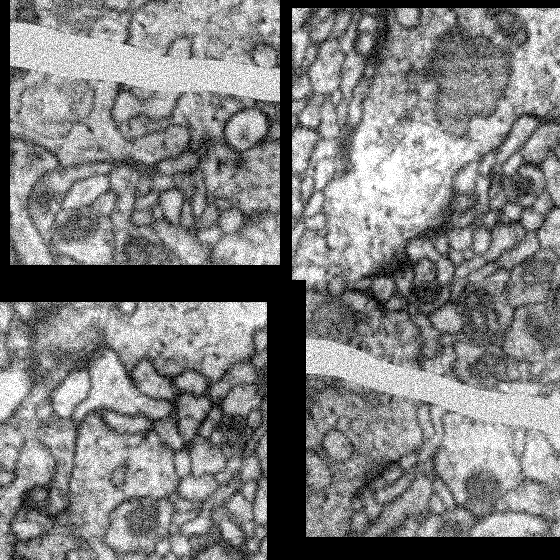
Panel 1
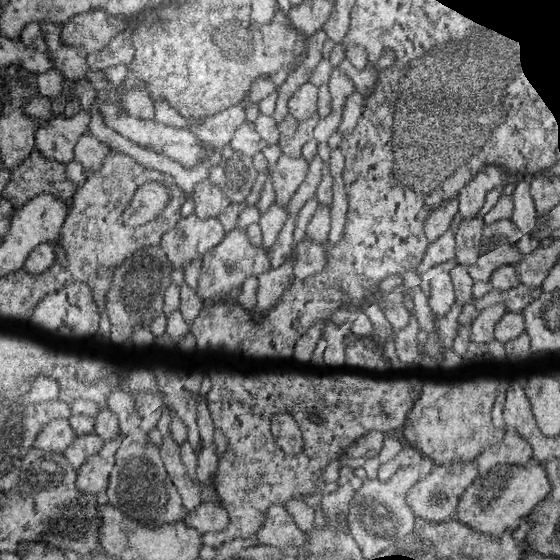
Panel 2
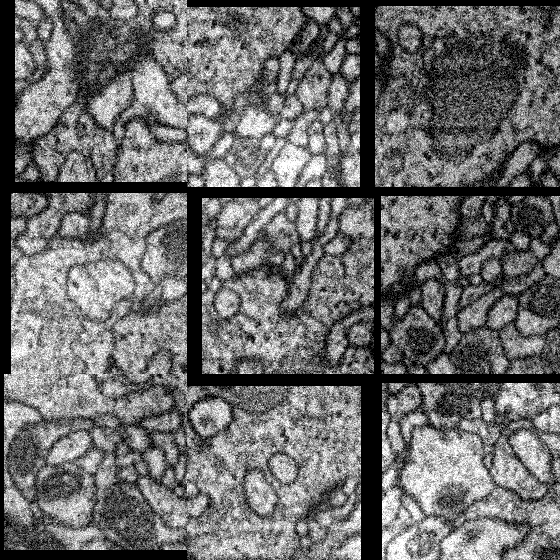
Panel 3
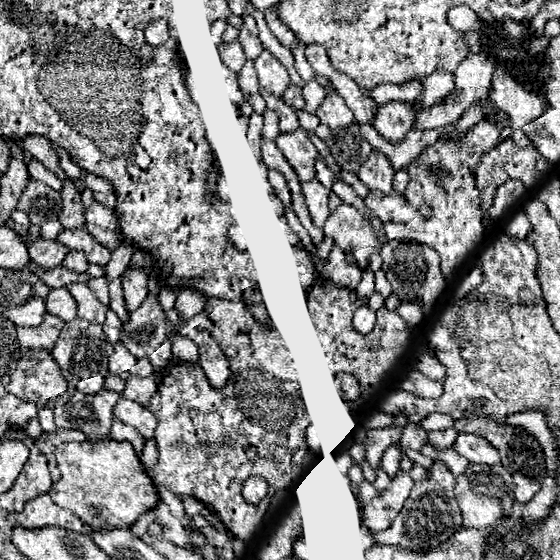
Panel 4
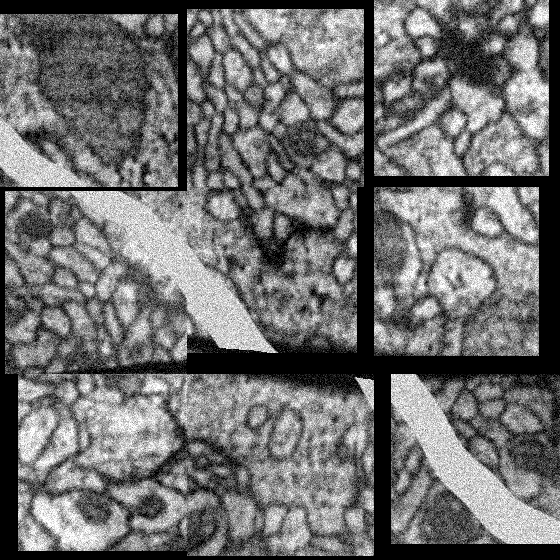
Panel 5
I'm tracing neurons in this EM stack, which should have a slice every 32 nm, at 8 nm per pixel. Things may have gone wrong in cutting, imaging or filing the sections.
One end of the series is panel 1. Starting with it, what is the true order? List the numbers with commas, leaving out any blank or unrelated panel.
1, 3, 4, 5, 2

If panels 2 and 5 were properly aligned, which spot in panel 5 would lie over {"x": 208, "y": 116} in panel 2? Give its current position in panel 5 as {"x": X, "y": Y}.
{"x": 330, "y": 85}

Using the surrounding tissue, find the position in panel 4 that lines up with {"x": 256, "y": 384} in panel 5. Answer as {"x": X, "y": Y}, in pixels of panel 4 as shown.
{"x": 254, "y": 455}

